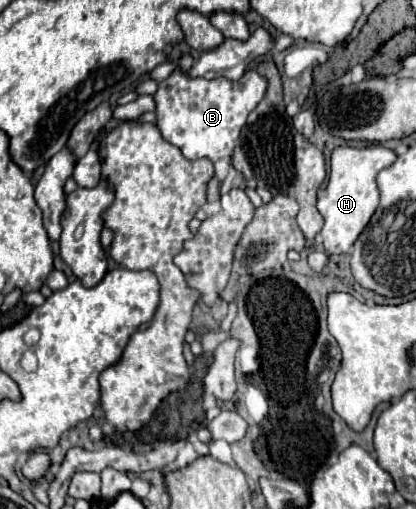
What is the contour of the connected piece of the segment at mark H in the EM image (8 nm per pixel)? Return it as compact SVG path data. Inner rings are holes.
M371 145L363 149L337 147L333 151L327 193L317 201L317 209L325 219L325 225L321 229L321 241L329 255L351 251L359 233L367 227L371 215L375 213L379 205L379 189L377 189L375 177L381 169L389 167L395 159L397 155L383 145Z

